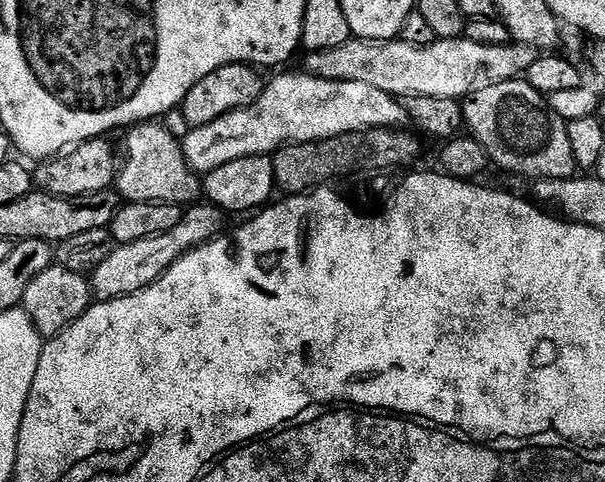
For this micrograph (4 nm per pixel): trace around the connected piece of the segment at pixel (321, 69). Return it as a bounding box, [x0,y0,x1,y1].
[305,37,536,100]

